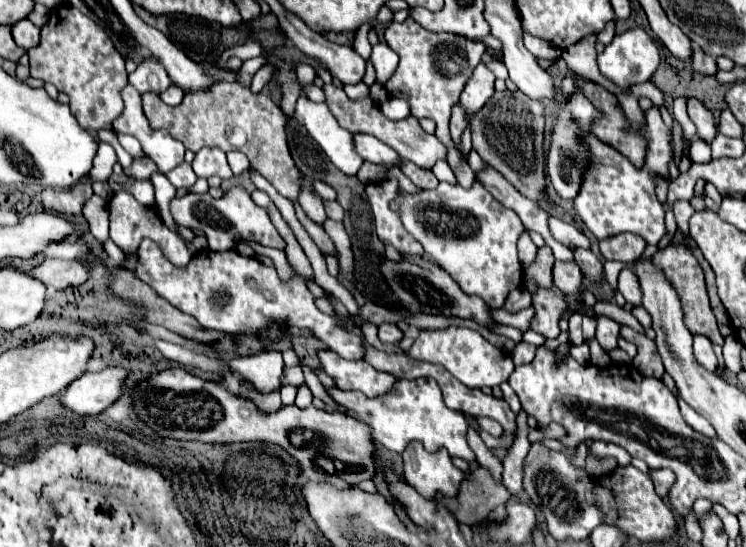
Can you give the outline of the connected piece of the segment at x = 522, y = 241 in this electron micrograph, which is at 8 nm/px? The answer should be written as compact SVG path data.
M522 233L520 239L518 239L518 255L520 255L520 261L526 265L530 263L534 257L536 257L536 245L530 241L528 233Z

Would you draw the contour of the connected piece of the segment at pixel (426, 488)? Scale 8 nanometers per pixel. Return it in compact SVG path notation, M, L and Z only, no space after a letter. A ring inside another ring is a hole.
M412 441L404 451L404 475L406 481L422 495L432 499L434 493L444 493L448 497L456 495L460 481L464 479L464 473L452 465L452 457L442 457L442 453L428 453L424 451L424 445L420 441Z

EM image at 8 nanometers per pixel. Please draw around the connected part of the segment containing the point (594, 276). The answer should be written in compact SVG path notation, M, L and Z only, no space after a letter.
M582 247L572 249L572 253L574 253L574 259L578 261L578 265L584 269L584 275L590 281L598 281L600 275L602 275L602 263L600 263L600 259L592 251L582 249Z

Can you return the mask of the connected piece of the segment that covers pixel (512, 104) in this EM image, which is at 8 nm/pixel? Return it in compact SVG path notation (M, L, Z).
M504 91L504 93L494 93L494 97L480 109L480 113L478 115L474 115L472 119L470 119L470 127L472 127L472 145L474 145L474 149L478 151L478 155L484 159L484 163L488 163L488 165L492 165L496 171L500 171L524 197L528 197L530 201L534 201L534 203L546 203L546 205L554 205L554 203L550 203L550 195L546 193L546 153L544 153L544 143L542 143L542 139L544 139L544 105L540 105L540 101L532 101L530 97L524 97L524 93L520 93L520 91Z

